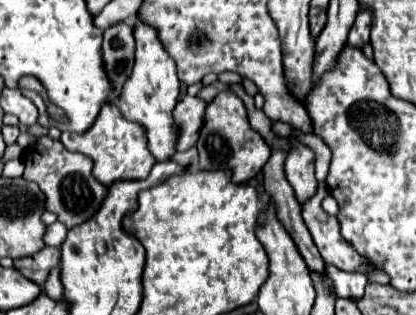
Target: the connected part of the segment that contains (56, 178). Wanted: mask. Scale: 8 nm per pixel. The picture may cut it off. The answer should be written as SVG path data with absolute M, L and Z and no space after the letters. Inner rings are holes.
M40 136L36 144L26 148L24 164L26 164L24 178L40 186L40 190L46 194L46 210L54 212L68 230L88 222L100 210L108 188L98 184L98 180L94 180L88 156L66 150L60 140L52 140L50 136Z

